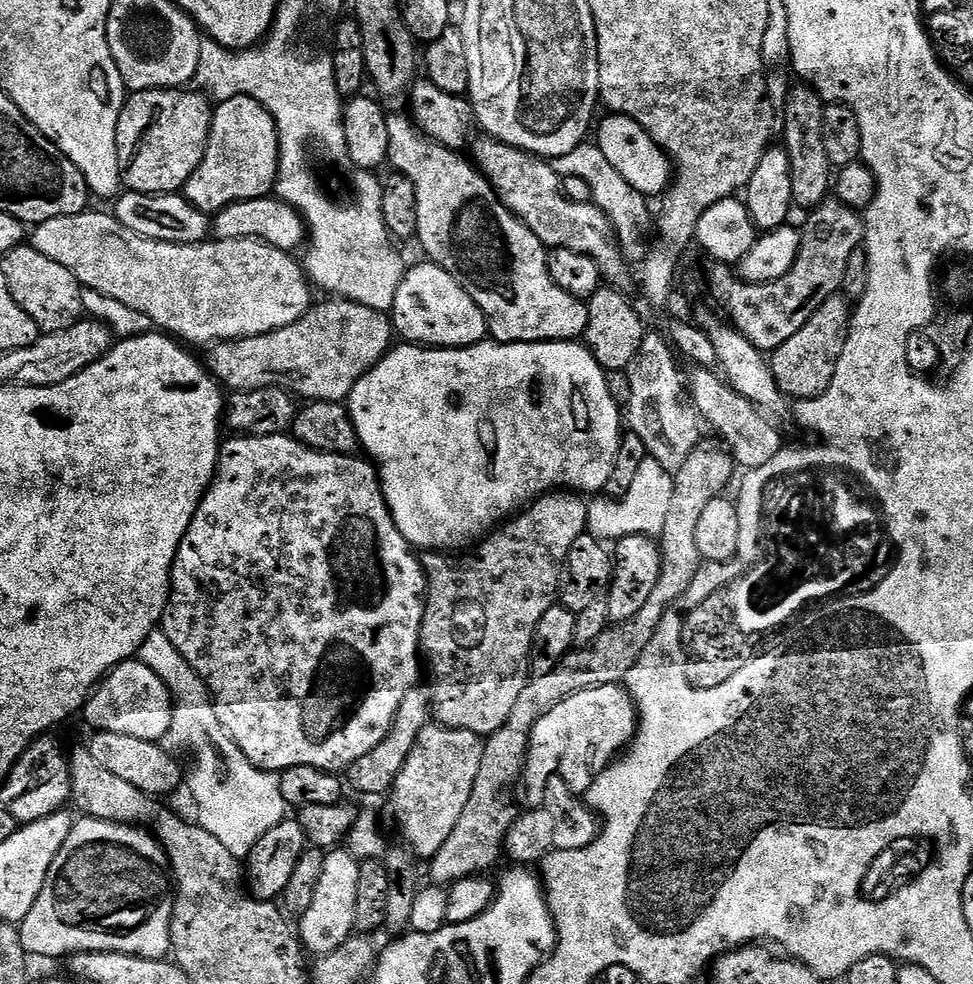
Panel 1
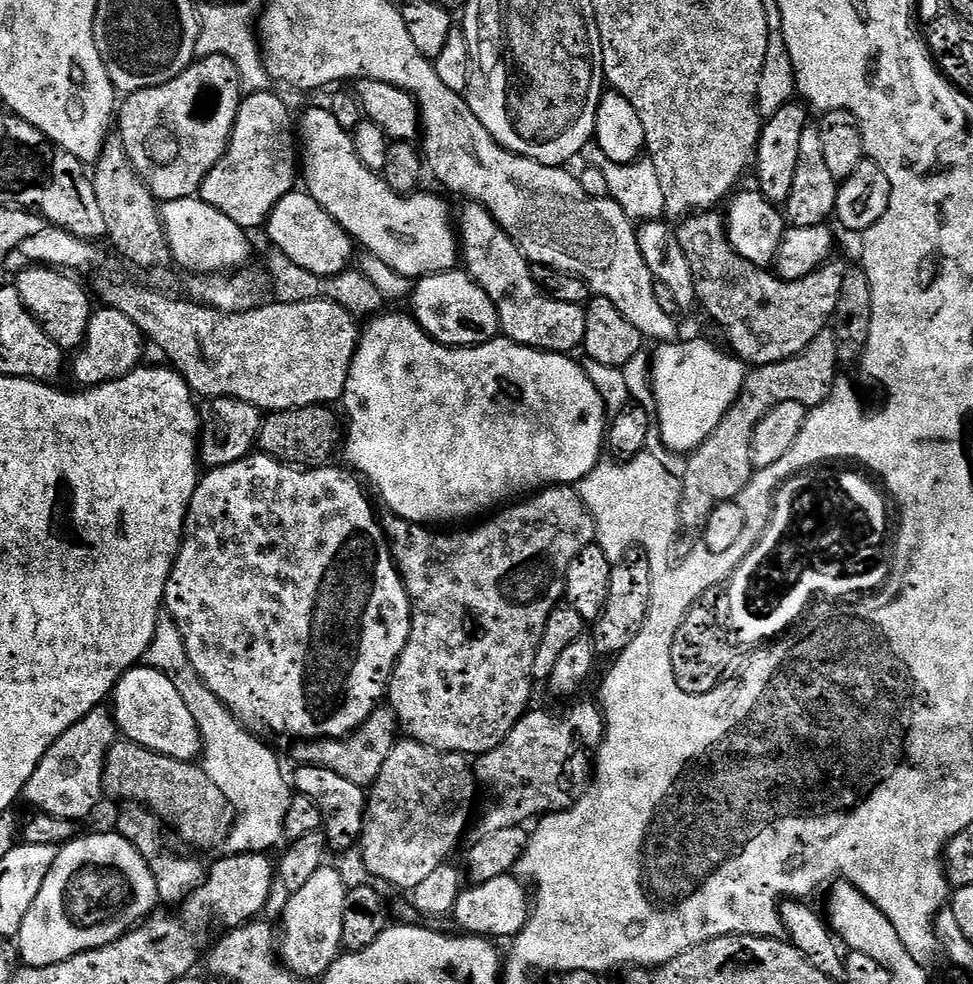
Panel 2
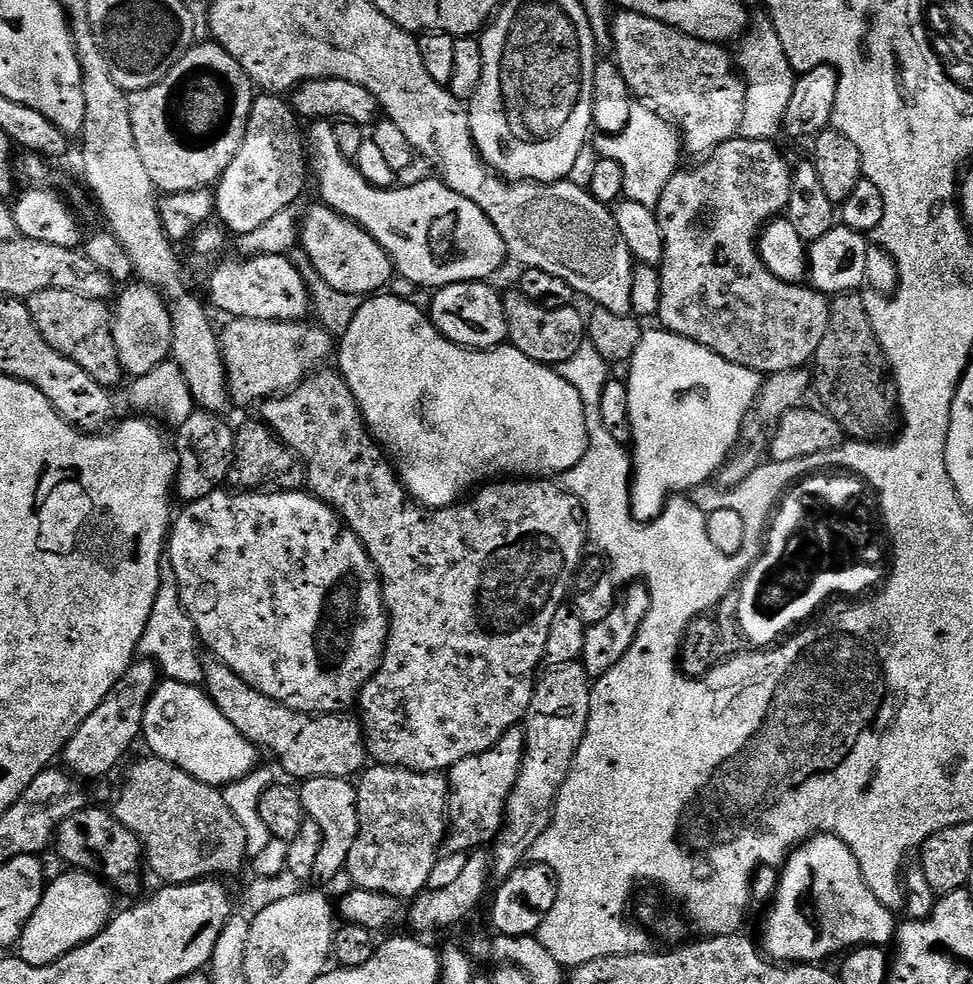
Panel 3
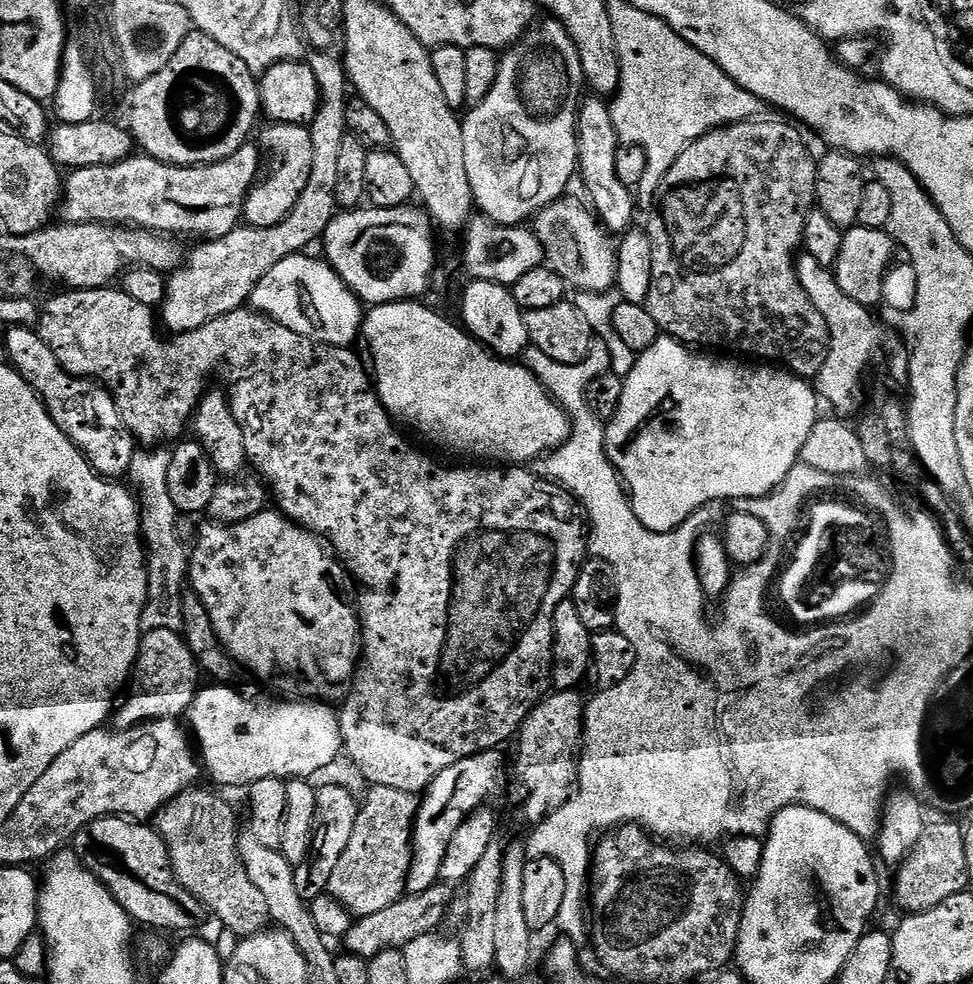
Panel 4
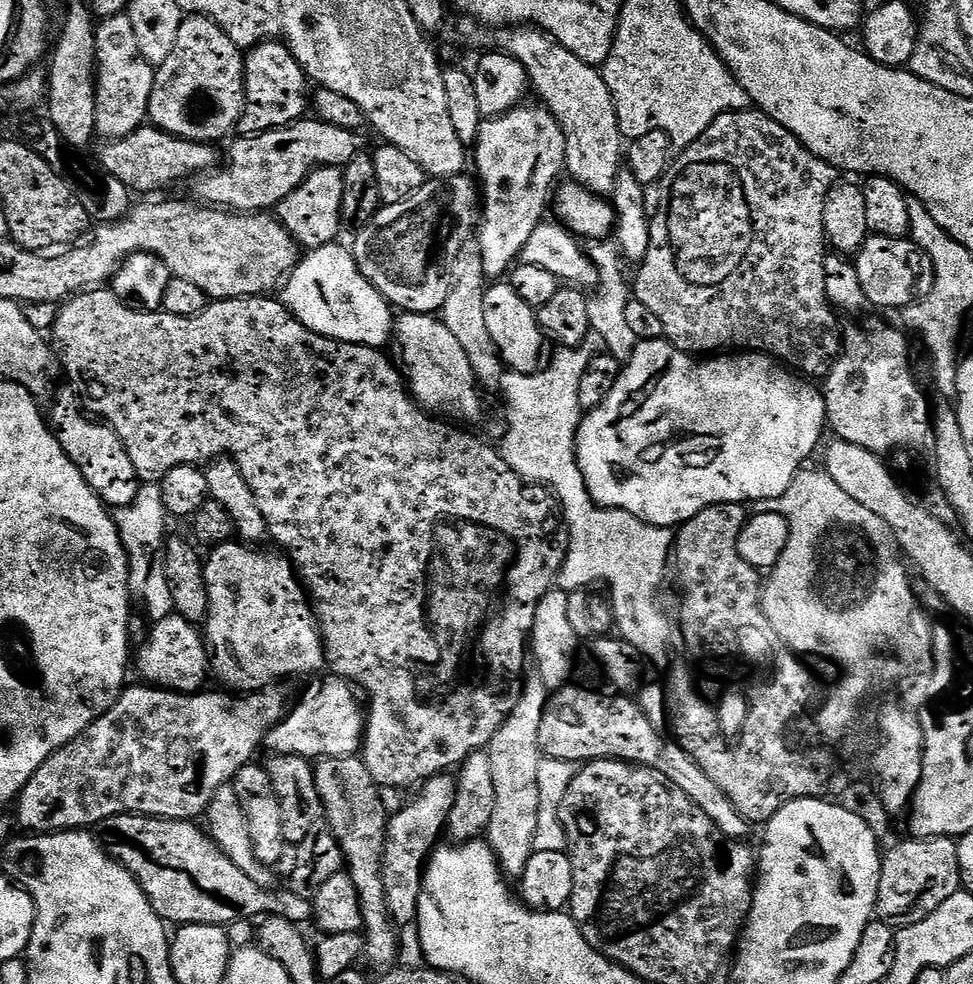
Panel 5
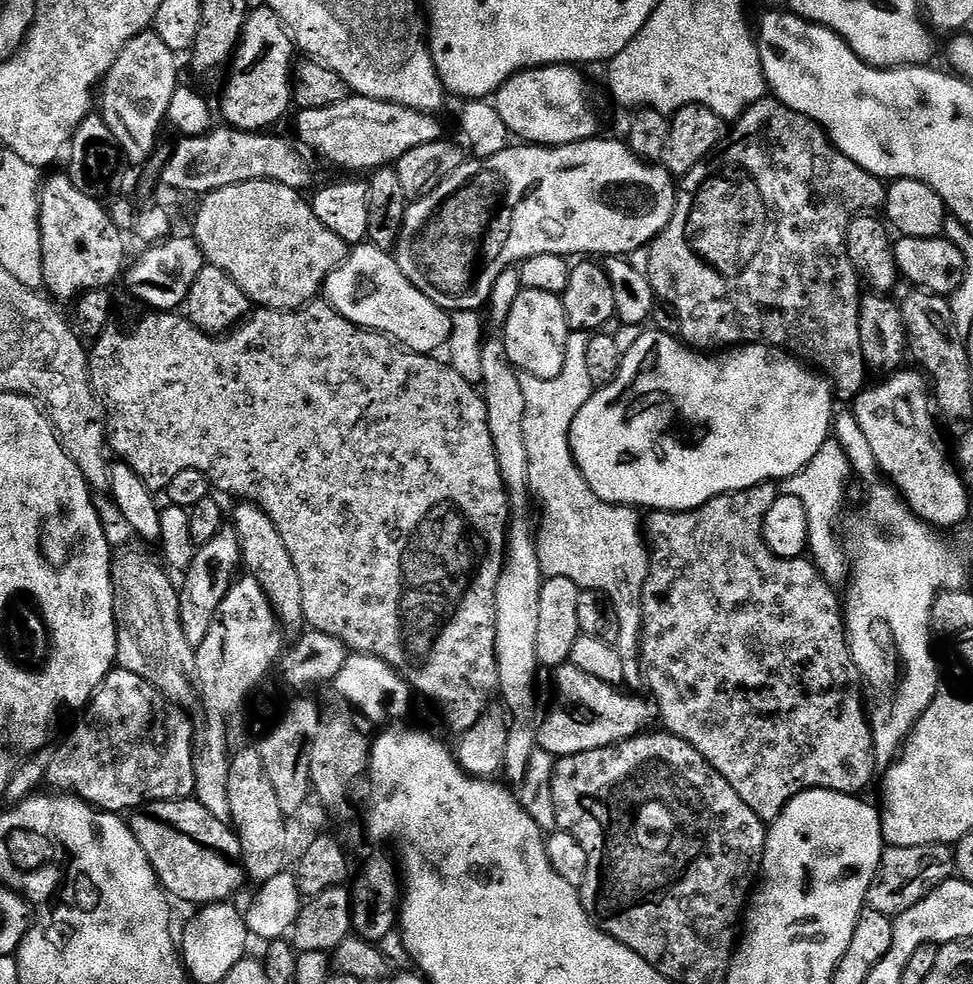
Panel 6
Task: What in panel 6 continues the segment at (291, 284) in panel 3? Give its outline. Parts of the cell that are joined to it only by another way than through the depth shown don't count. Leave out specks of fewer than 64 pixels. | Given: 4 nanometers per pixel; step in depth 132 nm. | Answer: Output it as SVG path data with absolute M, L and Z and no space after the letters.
M371 242L355 245L349 251L325 280L322 296L342 318L359 328L381 332L410 352L439 353L439 348L449 343L452 334L449 313L419 292L404 277L395 259Z

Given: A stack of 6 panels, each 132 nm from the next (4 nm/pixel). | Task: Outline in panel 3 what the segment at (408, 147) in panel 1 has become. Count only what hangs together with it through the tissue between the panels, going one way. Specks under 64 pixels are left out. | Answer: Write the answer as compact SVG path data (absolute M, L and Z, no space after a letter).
M512 290L504 296L504 309L508 319L508 340L511 347L522 350L526 358L530 358L539 364L559 366L574 354L586 342L586 320L579 316L575 307L543 308L541 304L535 304L530 298L526 298L519 290Z

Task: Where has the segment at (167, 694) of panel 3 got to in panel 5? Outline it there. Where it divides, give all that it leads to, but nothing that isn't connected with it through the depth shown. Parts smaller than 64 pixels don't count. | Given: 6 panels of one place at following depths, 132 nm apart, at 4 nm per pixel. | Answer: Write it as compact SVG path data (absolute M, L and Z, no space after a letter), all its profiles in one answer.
M331 678L321 692L308 692L304 701L297 703L284 721L270 732L266 741L269 753L281 756L354 756L361 751L366 729L366 712L356 701L353 685L343 678Z

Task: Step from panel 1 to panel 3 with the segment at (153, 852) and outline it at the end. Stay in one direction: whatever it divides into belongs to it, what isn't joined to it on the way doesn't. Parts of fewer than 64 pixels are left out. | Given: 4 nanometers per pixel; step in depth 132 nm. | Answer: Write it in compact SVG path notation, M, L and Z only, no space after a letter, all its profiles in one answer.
M68 870L65 876L49 883L44 889L42 902L38 902L38 910L26 922L24 933L20 935L18 955L30 966L46 966L62 958L78 945L92 940L104 931L114 915L112 908L114 892L98 876L91 872Z

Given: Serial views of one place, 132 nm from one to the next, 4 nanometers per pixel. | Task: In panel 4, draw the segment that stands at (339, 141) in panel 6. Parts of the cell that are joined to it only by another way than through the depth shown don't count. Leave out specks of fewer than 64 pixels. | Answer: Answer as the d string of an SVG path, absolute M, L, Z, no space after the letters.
M249 142L247 144L244 144L234 154L230 154L230 158L226 158L225 160L219 160L218 162L214 162L213 164L193 164L191 166L181 166L179 164L164 164L163 162L161 162L161 160L155 160L153 156L134 154L130 156L127 160L123 160L118 164L107 164L106 166L90 166L89 168L73 168L67 173L66 179L63 181L62 184L62 213L64 212L63 219L69 224L106 224L109 226L131 226L134 228L143 228L147 231L155 232L157 234L167 234L173 238L185 238L184 236L202 236L198 238L215 238L218 236L225 236L226 234L230 234L232 231L234 231L235 228L241 227L242 217L244 214L244 198L248 195L249 192L252 191L252 185L257 183L258 177L261 175L260 156L262 160L261 149L257 147L255 143Z

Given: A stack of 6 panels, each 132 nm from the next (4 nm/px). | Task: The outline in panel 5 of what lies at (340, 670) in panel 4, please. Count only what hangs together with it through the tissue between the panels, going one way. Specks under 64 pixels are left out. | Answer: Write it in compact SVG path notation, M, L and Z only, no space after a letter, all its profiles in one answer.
M229 542L226 544L215 545L211 549L212 552L207 553L204 560L204 577L206 578L206 586L208 587L208 618L206 621L206 643L210 649L210 668L216 676L221 680L225 689L231 690L236 694L247 694L250 692L258 692L261 688L270 686L277 682L287 681L288 676L304 676L307 672L316 672L326 664L324 654L324 637L320 635L320 625L316 617L315 611L310 603L310 597L301 581L297 579L298 573L292 567L291 560L287 555L276 552L263 552L260 546L253 546L248 542Z

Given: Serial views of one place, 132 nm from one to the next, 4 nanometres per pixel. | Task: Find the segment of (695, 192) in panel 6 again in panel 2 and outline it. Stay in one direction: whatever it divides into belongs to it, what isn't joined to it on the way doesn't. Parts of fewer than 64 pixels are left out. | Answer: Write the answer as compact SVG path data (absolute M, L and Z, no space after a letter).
M709 210L693 214L679 225L678 235L682 242L682 250L686 250L686 258L690 262L690 270L696 279L696 298L699 307L724 331L728 339L727 347L745 365L759 366L789 360L791 356L799 356L829 327L836 315L838 294L842 294L842 278L845 265L829 262L801 280L781 280L775 275L767 276L765 269L758 264L747 264L728 241L726 220L719 211Z

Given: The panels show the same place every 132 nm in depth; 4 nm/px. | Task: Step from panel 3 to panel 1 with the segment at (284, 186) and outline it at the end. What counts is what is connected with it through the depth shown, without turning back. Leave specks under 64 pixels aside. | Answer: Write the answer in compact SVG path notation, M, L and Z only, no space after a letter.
M235 96L213 107L204 157L184 183L182 195L200 212L215 214L231 204L272 196L280 166L280 135L270 110L254 98Z

